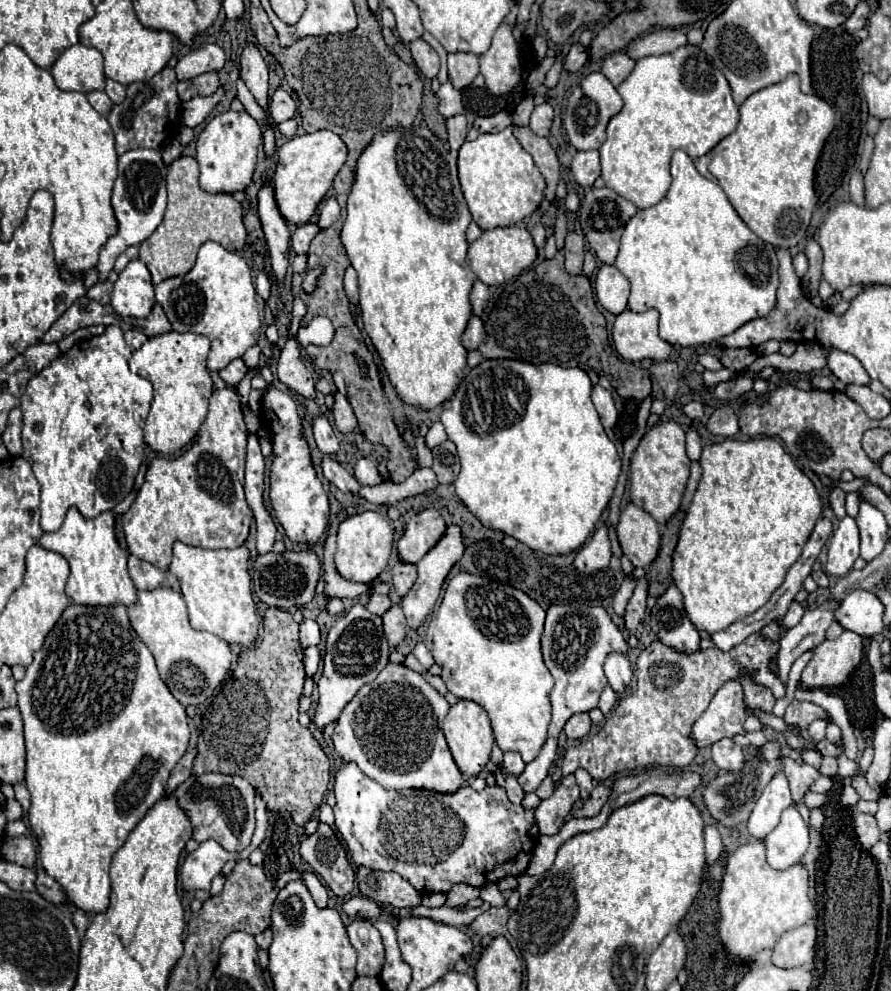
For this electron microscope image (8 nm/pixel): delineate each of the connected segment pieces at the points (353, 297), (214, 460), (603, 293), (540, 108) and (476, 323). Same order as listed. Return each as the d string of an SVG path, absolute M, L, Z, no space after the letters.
M349 267L345 271L345 279L343 279L343 285L345 285L345 293L347 293L347 299L357 305L357 273L353 267Z
M231 387L215 389L209 399L209 413L195 441L179 457L155 457L149 463L145 483L123 515L129 553L167 569L175 541L205 549L241 547L253 521L243 495L245 445L247 429L237 391Z
M601 265L595 279L595 293L599 303L613 315L619 315L627 309L629 281L613 265Z
M543 103L543 105L537 105L531 113L531 121L529 121L529 127L533 133L541 135L541 137L547 137L549 135L549 129L551 129L551 123L553 123L553 107L549 103Z
M471 317L467 329L461 337L461 343L467 351L475 351L481 345L481 339L483 339L483 323L479 317Z

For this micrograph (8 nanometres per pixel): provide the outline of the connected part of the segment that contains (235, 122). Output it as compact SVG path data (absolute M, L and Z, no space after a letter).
M223 111L211 117L197 139L197 163L201 169L199 185L207 193L245 191L251 183L257 151L261 145L261 127L247 111Z

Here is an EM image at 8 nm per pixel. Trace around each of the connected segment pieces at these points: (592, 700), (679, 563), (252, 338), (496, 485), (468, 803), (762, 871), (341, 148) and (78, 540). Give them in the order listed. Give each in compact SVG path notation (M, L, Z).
M551 605L547 609L545 633L541 637L541 649L547 669L555 679L555 687L551 691L551 723L549 723L549 739L541 747L539 755L525 767L519 775L519 783L525 793L531 793L539 787L539 783L547 777L547 771L557 753L559 733L563 731L567 719L577 713L591 711L597 707L599 695L607 685L603 675L605 655L611 651L627 653L627 643L619 631L619 627L611 621L603 607L587 607L587 605Z
M771 437L749 441L725 439L723 443L707 445L699 463L703 477L679 531L671 577L683 593L683 605L691 623L697 629L717 633L763 607L783 583L785 573L799 559L817 519L821 519L821 499L811 479L795 465L781 443Z
M207 241L199 247L197 261L189 273L161 281L155 287L155 297L157 303L161 303L173 331L193 331L209 337L209 371L221 371L233 359L243 357L243 353L259 341L261 311L251 269L243 257L223 249L215 241Z
M485 359L481 365L471 369L465 379L459 383L455 395L443 403L443 413L441 413L441 423L447 431L447 437L457 445L459 461L461 461L461 473L455 479L455 491L459 499L465 503L465 507L487 527L501 531L505 535L511 535L513 539L525 543L533 551L541 551L545 555L567 555L581 547L585 539L595 531L595 523L599 521L603 509L607 507L615 483L621 473L621 459L617 455L615 445L609 441L609 437L603 431L603 425L599 423L599 415L591 403L591 381L585 371L579 367L573 369L563 369L551 363L545 363L545 367L533 367L531 363L513 363L511 359Z
M341 763L335 773L333 791L337 797L333 807L335 827L345 839L353 861L369 869L399 873L421 895L449 893L457 883L481 889L483 885L497 883L505 877L519 877L525 873L535 849L535 841L529 833L531 827L537 825L535 811L525 809L523 805L513 805L501 785L487 785L483 791L463 785L455 793L435 793L427 789L389 791L375 779L367 777L355 763Z
M763 841L741 845L727 857L725 875L721 881L719 925L717 935L731 957L751 959L759 951L771 949L781 933L801 927L815 917L815 907L809 899L807 871L803 865L789 871L773 871L765 863Z
M323 129L311 135L295 135L277 149L277 155L279 159L273 171L271 185L275 191L279 213L289 223L307 223L309 217L315 213L319 201L331 187L333 177L343 167L347 159L347 147L335 133Z
M77 507L67 511L63 525L53 533L43 533L39 545L63 555L71 565L71 575L67 579L67 597L73 603L83 605L131 605L137 601L135 585L127 575L127 553L119 547L115 539L115 515L113 511L103 511L93 519L79 513Z

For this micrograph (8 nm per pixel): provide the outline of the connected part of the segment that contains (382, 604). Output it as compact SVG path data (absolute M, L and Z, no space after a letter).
M377 593L371 595L369 605L367 605L367 609L369 609L371 613L375 613L375 615L383 615L389 607L391 607L389 597L387 597L387 595L377 595Z

